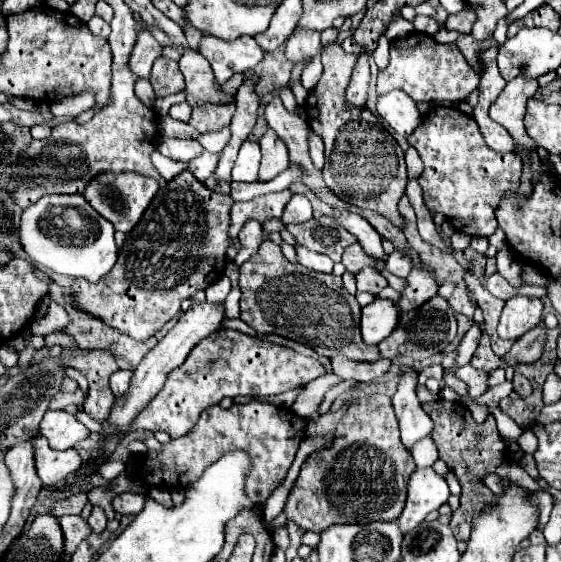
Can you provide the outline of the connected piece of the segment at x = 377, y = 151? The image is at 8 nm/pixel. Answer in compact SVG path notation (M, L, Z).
M333 41L323 47L321 59L325 71L307 97L307 121L325 143L323 181L345 203L351 203L359 209L377 211L395 223L395 227L403 229L405 219L397 211L397 203L407 185L403 149L373 113L367 109L351 109L343 101L343 93L349 85L351 71L355 69L357 55L345 53L341 43Z

